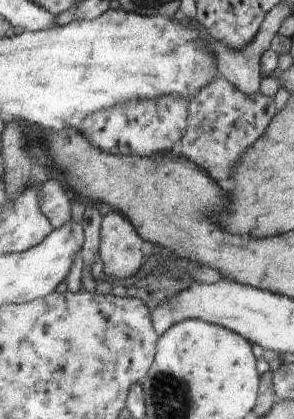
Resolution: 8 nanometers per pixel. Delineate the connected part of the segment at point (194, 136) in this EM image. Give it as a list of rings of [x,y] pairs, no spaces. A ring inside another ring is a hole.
[[[218,75],[189,101],[187,128],[172,152],[200,165],[216,181],[228,179],[242,152],[270,125],[277,112],[272,100],[272,97],[266,97],[259,91],[250,97],[224,76]]]

